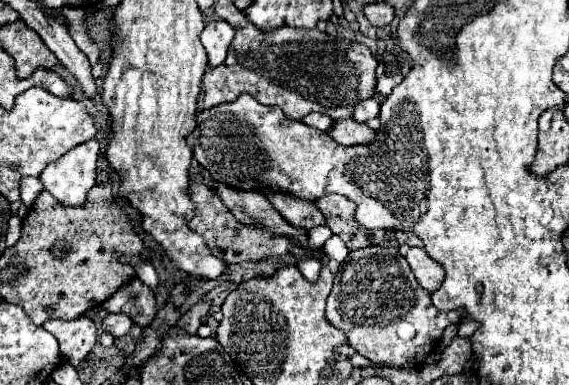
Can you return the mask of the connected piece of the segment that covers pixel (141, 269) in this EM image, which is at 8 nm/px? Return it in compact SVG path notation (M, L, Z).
M149 262L139 264L135 270L137 270L137 276L139 276L147 286L153 286L153 288L157 288L157 286L159 286L159 274L157 274L157 270L155 270L155 268L151 268L151 264L149 264Z

